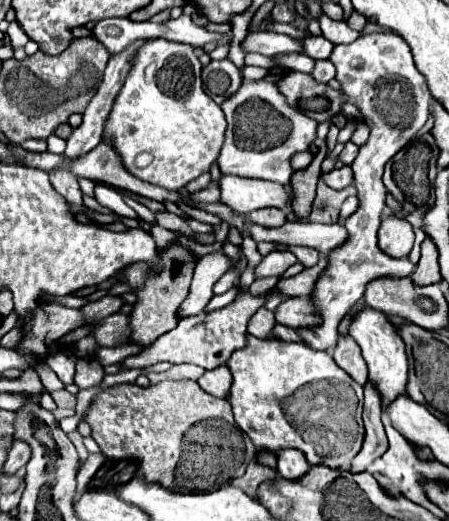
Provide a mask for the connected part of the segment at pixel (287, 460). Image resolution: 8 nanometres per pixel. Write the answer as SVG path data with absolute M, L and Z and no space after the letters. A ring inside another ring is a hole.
M282 449L280 455L278 455L276 469L278 469L278 475L282 479L294 481L294 479L300 479L302 475L306 475L310 465L306 463L306 457L300 451L296 451L296 449Z

